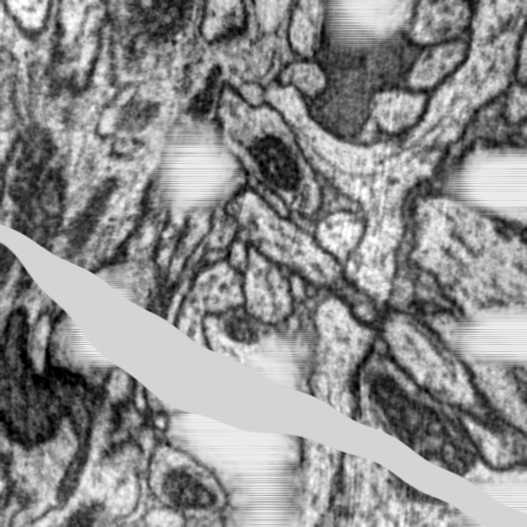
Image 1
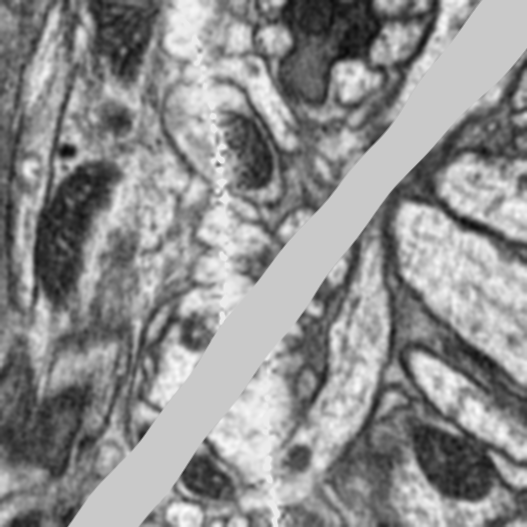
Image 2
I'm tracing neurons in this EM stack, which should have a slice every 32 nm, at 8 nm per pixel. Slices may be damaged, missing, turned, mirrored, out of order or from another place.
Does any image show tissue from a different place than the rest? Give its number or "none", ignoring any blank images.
none

